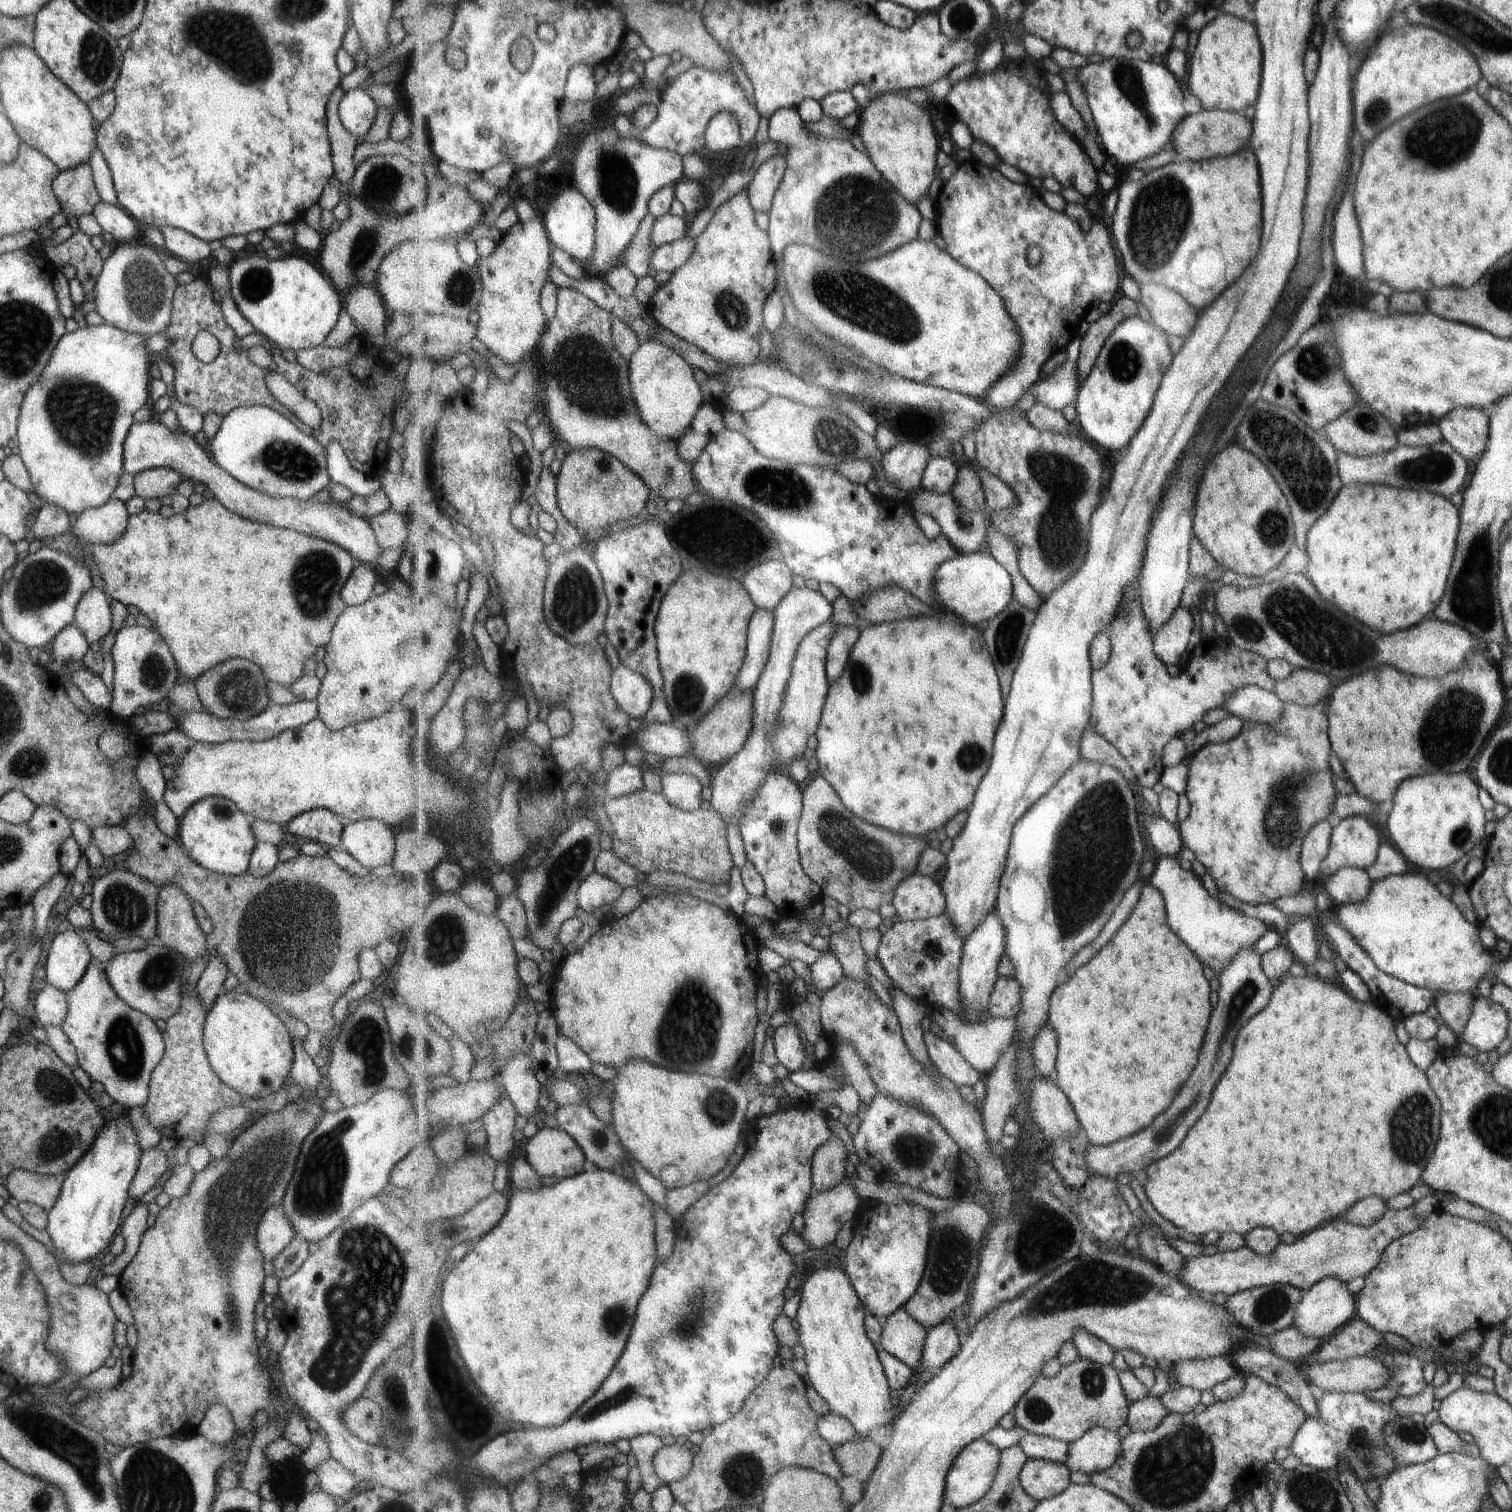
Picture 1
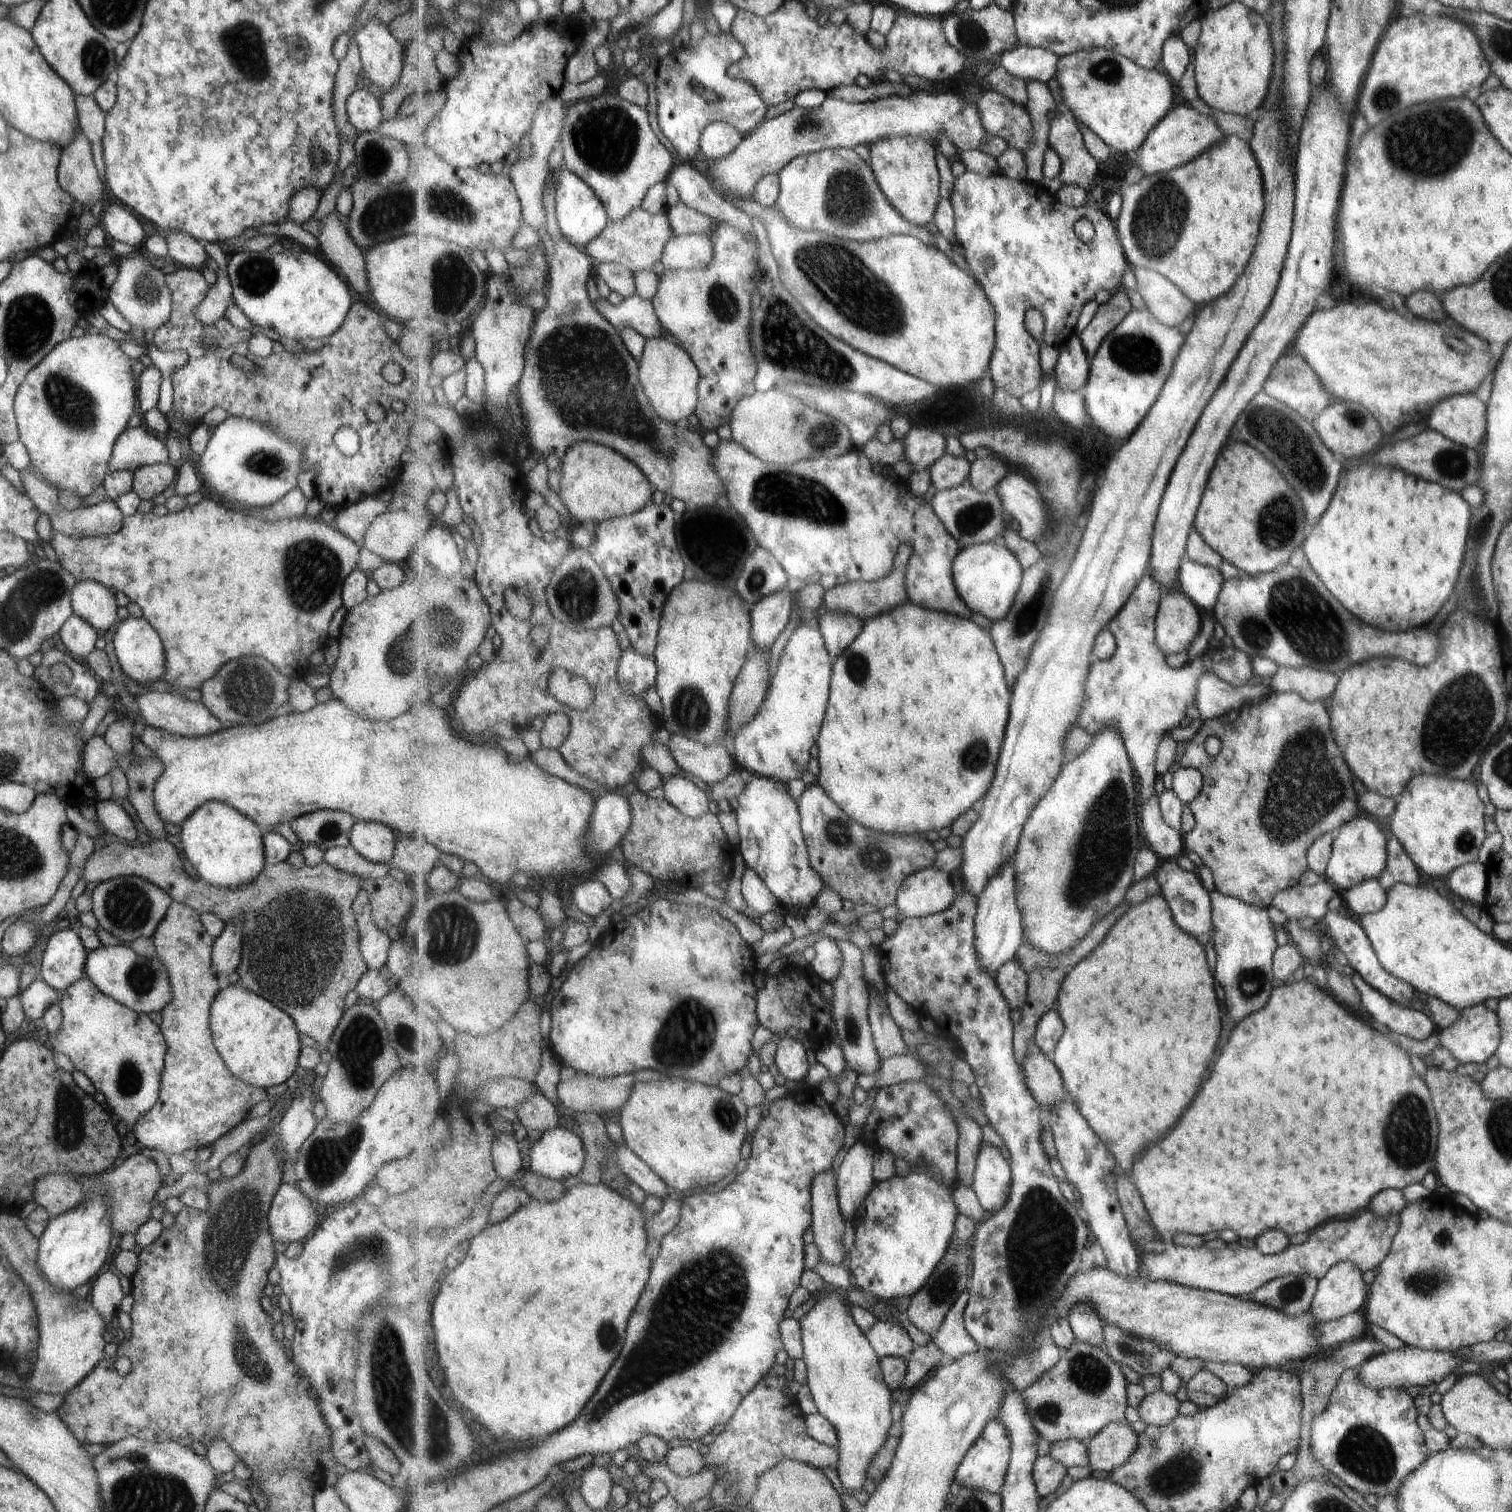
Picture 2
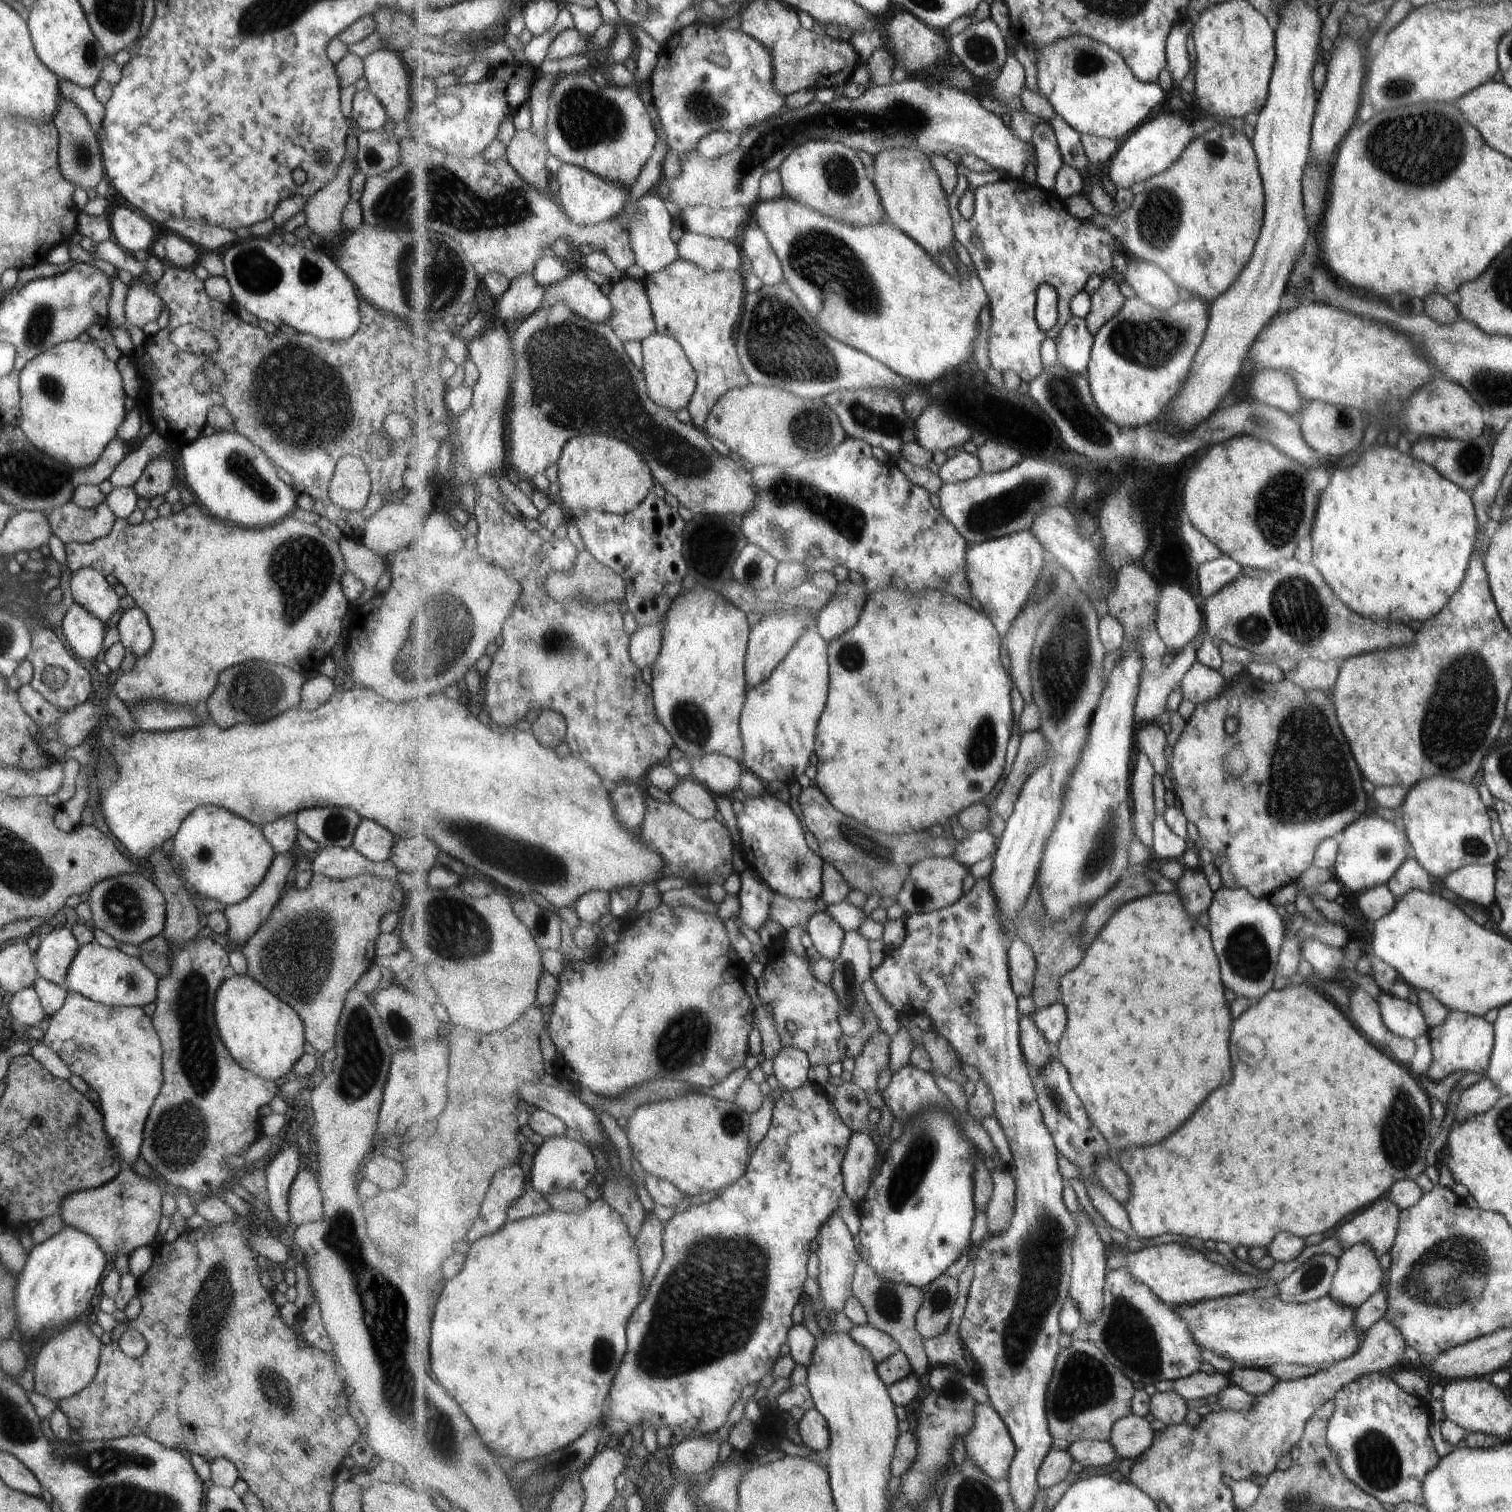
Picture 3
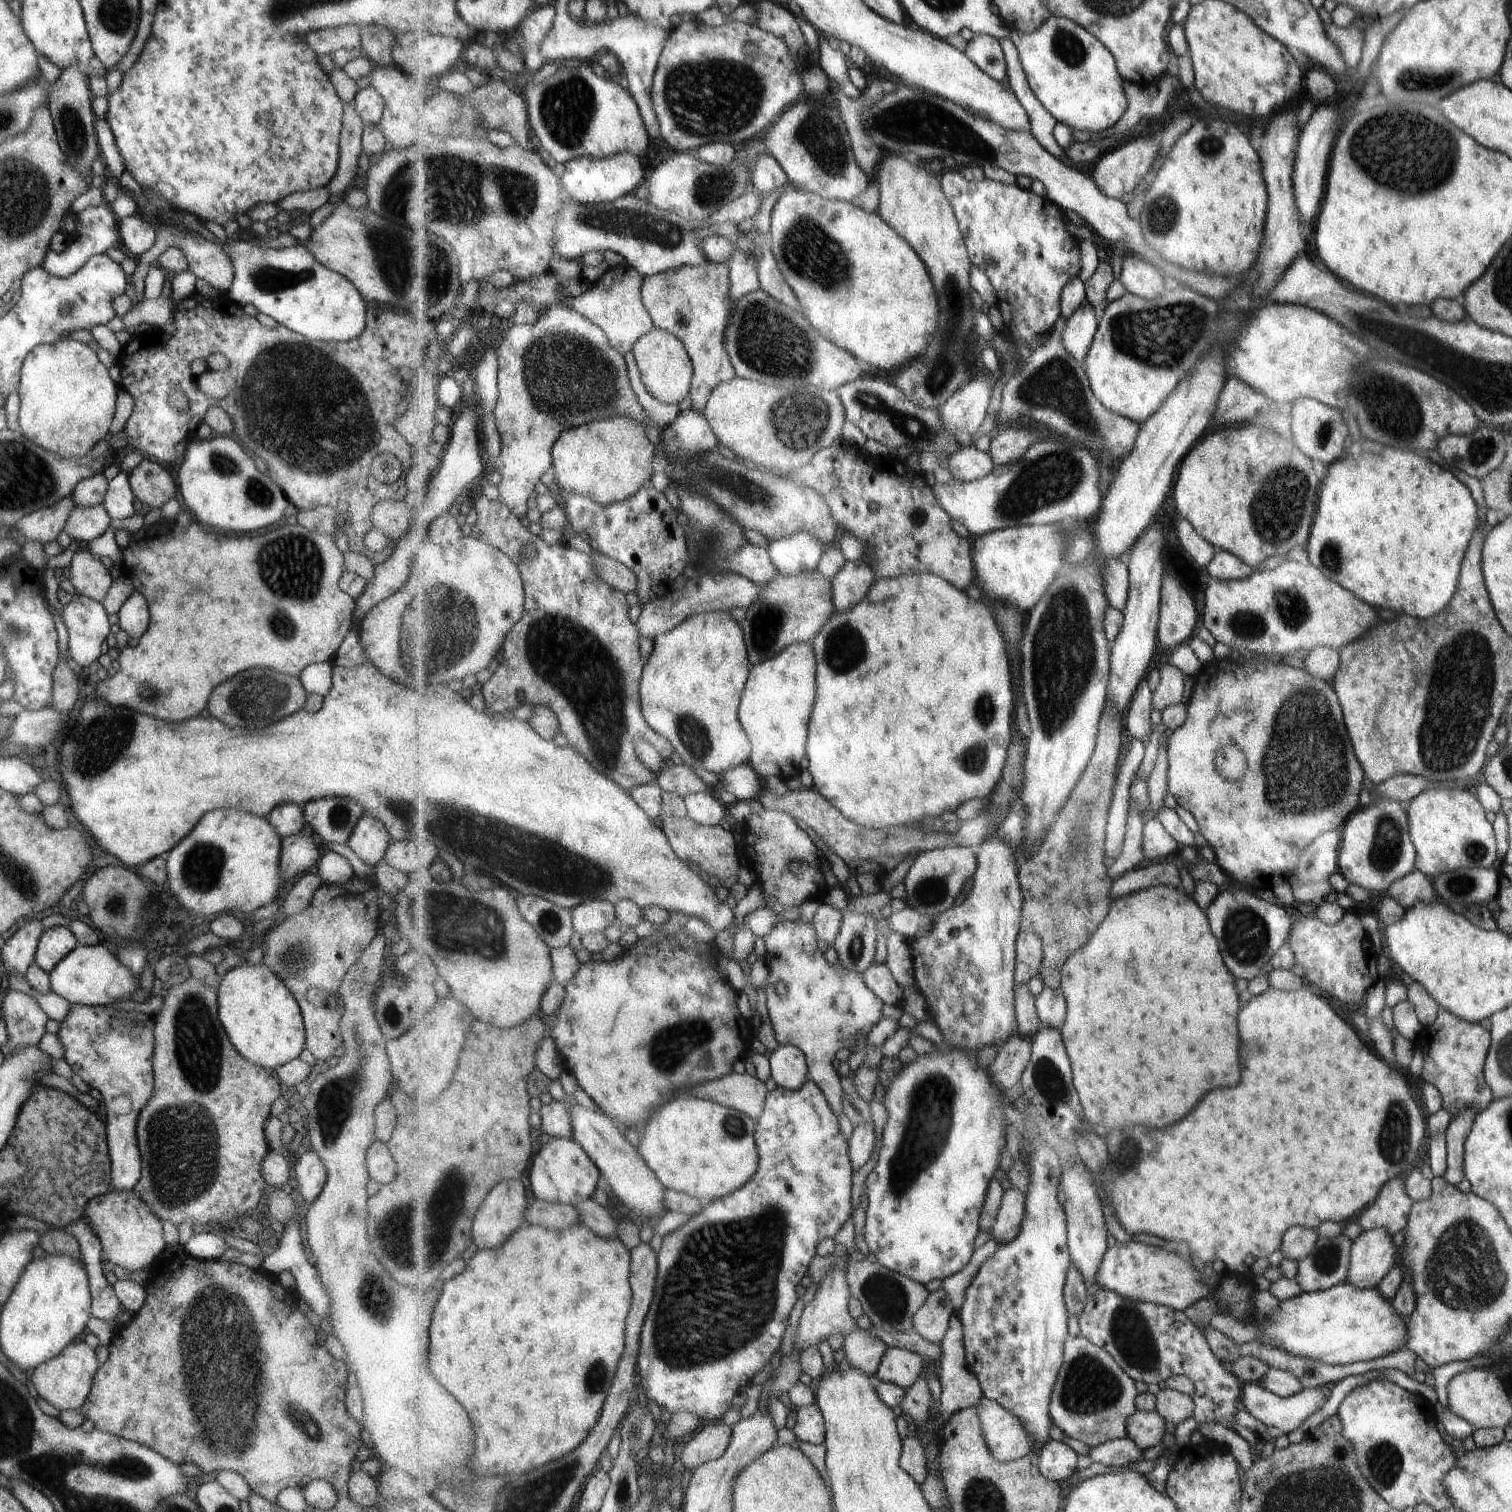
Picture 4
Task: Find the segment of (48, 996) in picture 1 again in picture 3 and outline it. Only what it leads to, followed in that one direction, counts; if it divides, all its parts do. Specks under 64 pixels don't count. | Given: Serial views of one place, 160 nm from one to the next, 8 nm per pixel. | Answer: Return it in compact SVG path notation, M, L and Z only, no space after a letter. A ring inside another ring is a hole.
M32 986L13 993L6 1005L3 1014L6 1016L9 1014L8 1018L17 1020L26 1029L36 1026L46 1017L41 1008L39 997Z

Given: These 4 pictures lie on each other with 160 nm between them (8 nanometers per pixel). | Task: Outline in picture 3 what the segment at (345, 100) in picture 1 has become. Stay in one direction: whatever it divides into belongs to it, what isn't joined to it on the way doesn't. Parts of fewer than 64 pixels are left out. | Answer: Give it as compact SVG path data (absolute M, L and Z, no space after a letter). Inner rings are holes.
M367 90L355 91L351 120L361 131L377 131L388 127L388 118L380 100Z

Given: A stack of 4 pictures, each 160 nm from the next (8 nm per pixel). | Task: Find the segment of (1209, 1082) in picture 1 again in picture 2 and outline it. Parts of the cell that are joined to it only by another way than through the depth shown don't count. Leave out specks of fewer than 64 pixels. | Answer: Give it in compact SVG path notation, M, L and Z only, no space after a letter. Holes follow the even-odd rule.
M1219 891L1209 893L1212 910L1212 944L1215 951L1215 968L1217 982L1223 990L1223 1006L1229 1022L1225 1022L1225 1030L1231 1028L1241 1018L1256 1013L1268 1002L1269 994L1274 986L1271 962L1277 944L1275 942L1276 926L1267 916L1266 908L1251 906L1220 894Z

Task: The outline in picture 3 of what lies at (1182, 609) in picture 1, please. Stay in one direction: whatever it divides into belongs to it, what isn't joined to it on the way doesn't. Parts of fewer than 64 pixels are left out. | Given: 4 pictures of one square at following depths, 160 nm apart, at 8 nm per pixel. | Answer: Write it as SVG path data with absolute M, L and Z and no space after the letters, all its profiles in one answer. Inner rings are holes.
M1177 584L1161 590L1156 625L1169 651L1180 652L1203 630L1202 608Z

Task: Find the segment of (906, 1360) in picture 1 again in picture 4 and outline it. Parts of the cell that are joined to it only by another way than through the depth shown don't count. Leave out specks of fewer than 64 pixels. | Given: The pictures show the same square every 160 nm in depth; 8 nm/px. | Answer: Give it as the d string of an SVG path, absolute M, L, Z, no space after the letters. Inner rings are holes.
M855 1330L846 1336L842 1349L845 1360L850 1365L864 1370L870 1377L875 1378L888 1345L867 1330Z

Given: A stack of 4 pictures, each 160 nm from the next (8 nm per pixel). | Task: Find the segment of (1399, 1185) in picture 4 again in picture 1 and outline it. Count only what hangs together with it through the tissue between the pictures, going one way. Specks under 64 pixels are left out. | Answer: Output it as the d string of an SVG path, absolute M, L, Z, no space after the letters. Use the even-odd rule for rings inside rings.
M1432 1193L1419 1199L1409 1208L1387 1209L1381 1219L1368 1226L1357 1226L1357 1224L1349 1224L1341 1218L1336 1218L1297 1237L1293 1244L1280 1242L1267 1255L1259 1255L1249 1250L1248 1247L1242 1247L1233 1251L1217 1252L1211 1256L1187 1257L1180 1280L1207 1297L1215 1294L1229 1297L1253 1287L1276 1283L1289 1284L1305 1292L1325 1276L1333 1276L1333 1278L1339 1278L1341 1282L1348 1283L1349 1280L1364 1278L1369 1274L1379 1263L1383 1250L1393 1240L1413 1230L1418 1230L1417 1226L1421 1224L1422 1214L1438 1209L1439 1200L1440 1197Z

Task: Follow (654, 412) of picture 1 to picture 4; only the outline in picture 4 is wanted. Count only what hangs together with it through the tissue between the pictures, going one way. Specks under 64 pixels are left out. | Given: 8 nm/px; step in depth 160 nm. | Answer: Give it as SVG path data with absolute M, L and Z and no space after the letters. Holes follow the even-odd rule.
M655 327L645 336L641 336L631 351L641 369L643 382L653 396L668 405L677 405L690 396L694 381L694 366L684 342L681 342L677 335Z

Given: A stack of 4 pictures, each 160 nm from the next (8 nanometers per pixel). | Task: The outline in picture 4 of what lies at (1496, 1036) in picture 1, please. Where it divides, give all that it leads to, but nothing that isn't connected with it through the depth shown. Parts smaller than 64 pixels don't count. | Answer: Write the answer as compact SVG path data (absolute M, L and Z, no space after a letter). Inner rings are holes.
M1437 1009L1434 1021L1422 1027L1419 1036L1413 1041L1414 1048L1421 1047L1423 1051L1423 1070L1421 1078L1423 1082L1430 1084L1439 1092L1441 1097L1441 1109L1449 1111L1453 1116L1460 1108L1469 1105L1476 1110L1476 1114L1483 1110L1489 1101L1493 1100L1491 1091L1483 1078L1484 1060L1490 1045L1490 1034L1483 1029L1479 1023L1468 1023L1445 1009Z

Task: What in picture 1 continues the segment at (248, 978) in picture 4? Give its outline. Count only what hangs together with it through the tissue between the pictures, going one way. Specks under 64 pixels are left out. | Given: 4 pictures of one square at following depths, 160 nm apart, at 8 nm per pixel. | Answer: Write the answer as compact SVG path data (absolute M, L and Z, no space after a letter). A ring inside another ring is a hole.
M237 990L213 1000L203 1026L203 1048L213 1072L244 1098L274 1096L290 1075L293 1046L287 1027L264 1002Z

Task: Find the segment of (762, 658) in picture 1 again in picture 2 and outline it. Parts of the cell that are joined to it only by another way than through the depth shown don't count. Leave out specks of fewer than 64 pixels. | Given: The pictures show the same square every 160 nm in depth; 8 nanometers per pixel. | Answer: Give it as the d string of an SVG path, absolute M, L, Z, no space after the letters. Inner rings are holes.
M783 588L765 596L759 603L750 606L752 631L757 648L770 648L783 634L793 612L793 592Z

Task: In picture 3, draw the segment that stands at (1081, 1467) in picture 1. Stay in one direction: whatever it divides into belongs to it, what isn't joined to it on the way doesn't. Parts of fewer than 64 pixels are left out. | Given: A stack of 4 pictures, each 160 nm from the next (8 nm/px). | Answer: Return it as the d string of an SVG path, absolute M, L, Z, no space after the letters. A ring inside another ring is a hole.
M1129 1415L1117 1421L1112 1428L1112 1437L1107 1441L1114 1449L1117 1461L1132 1461L1151 1448L1156 1431L1149 1420L1139 1415Z

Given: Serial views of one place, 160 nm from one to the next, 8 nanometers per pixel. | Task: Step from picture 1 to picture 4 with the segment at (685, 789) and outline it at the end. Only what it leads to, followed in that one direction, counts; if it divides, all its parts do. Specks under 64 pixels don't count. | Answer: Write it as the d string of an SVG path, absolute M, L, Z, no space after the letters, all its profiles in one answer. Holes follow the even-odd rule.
M711 790L688 794L684 799L688 806L688 815L695 822L717 826L723 822L723 818L730 820L728 806L717 800Z

